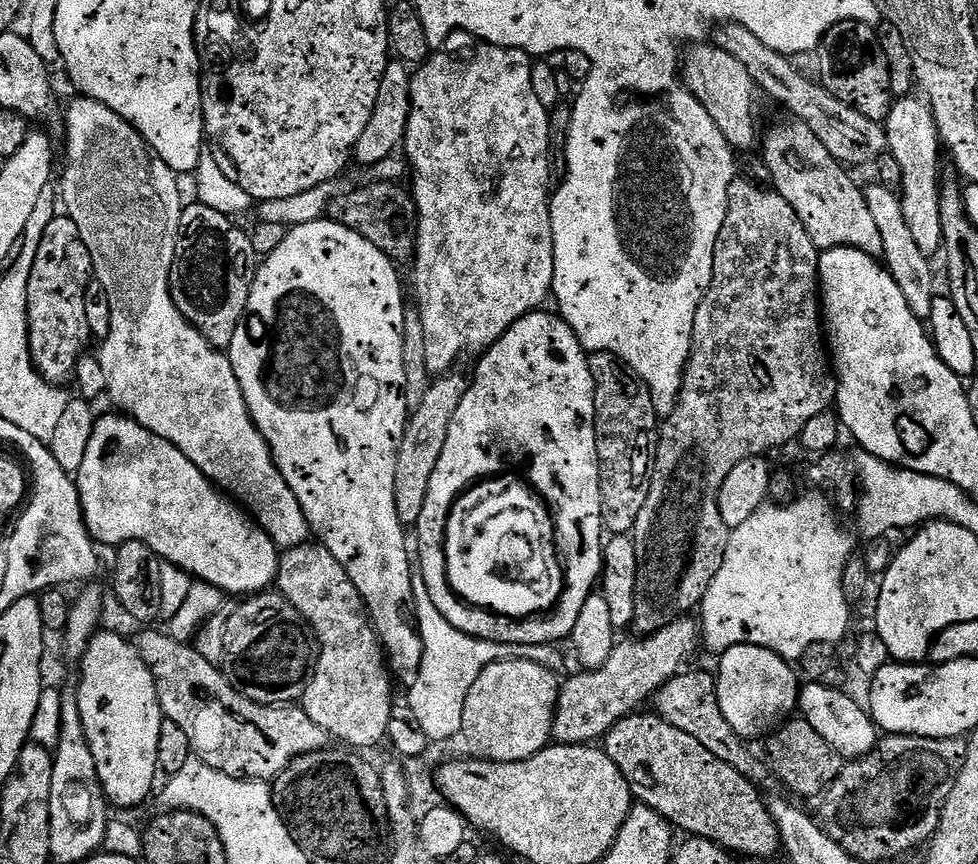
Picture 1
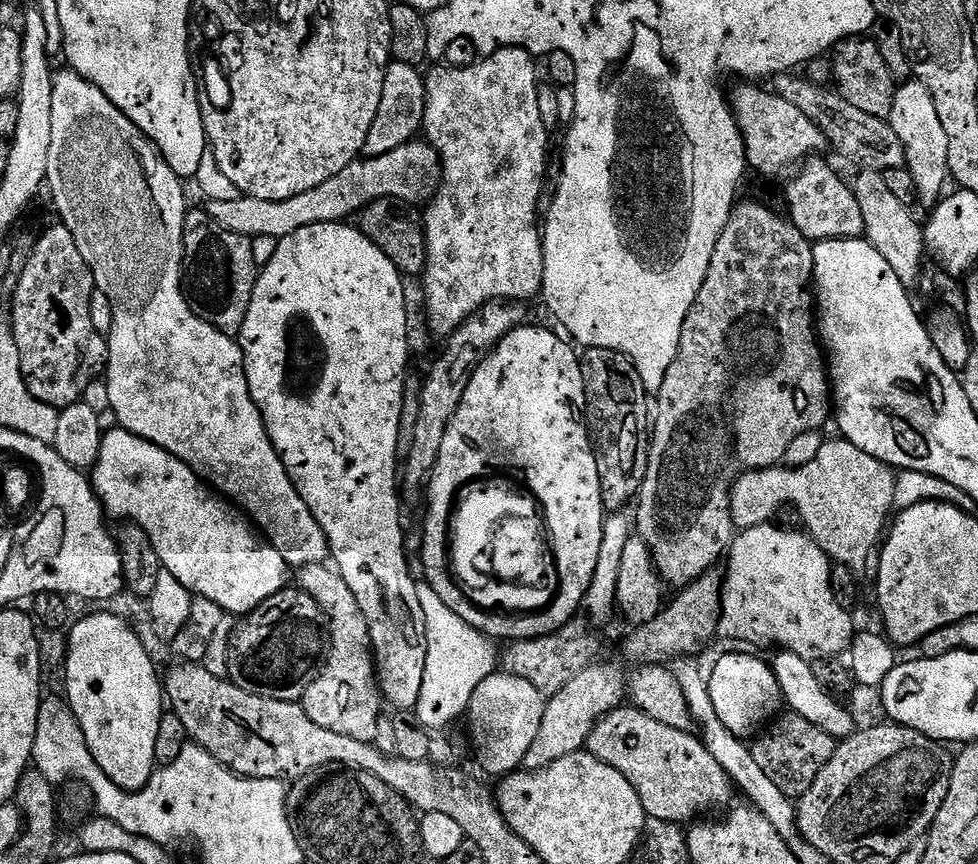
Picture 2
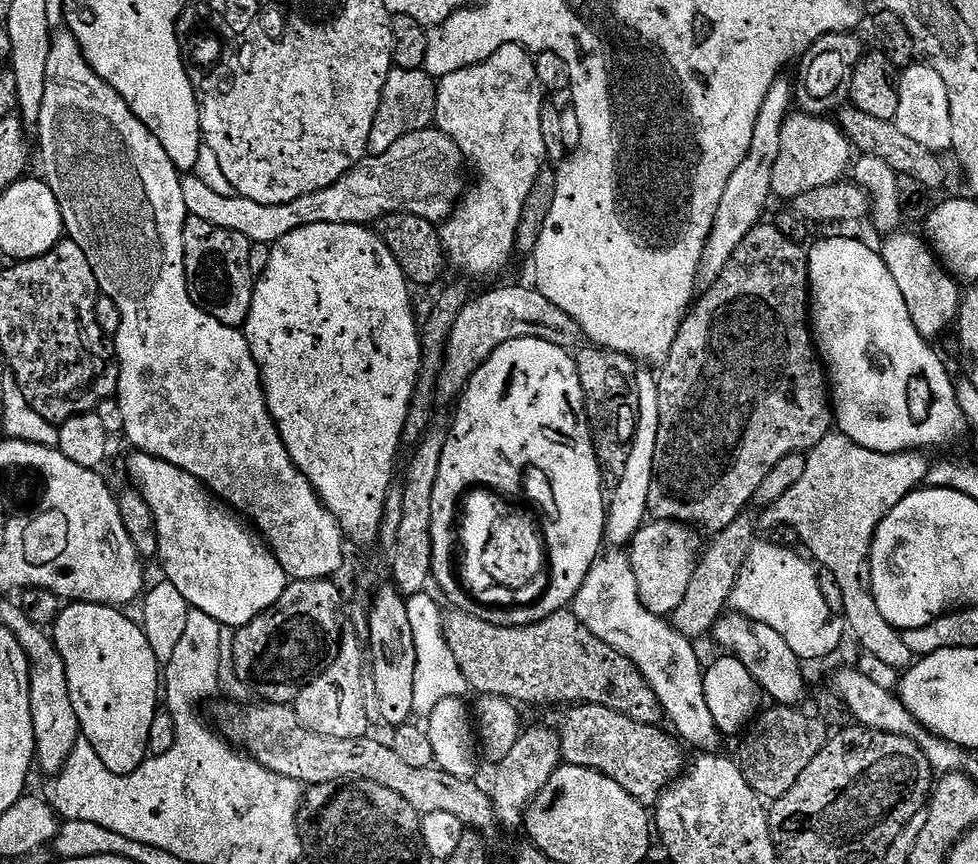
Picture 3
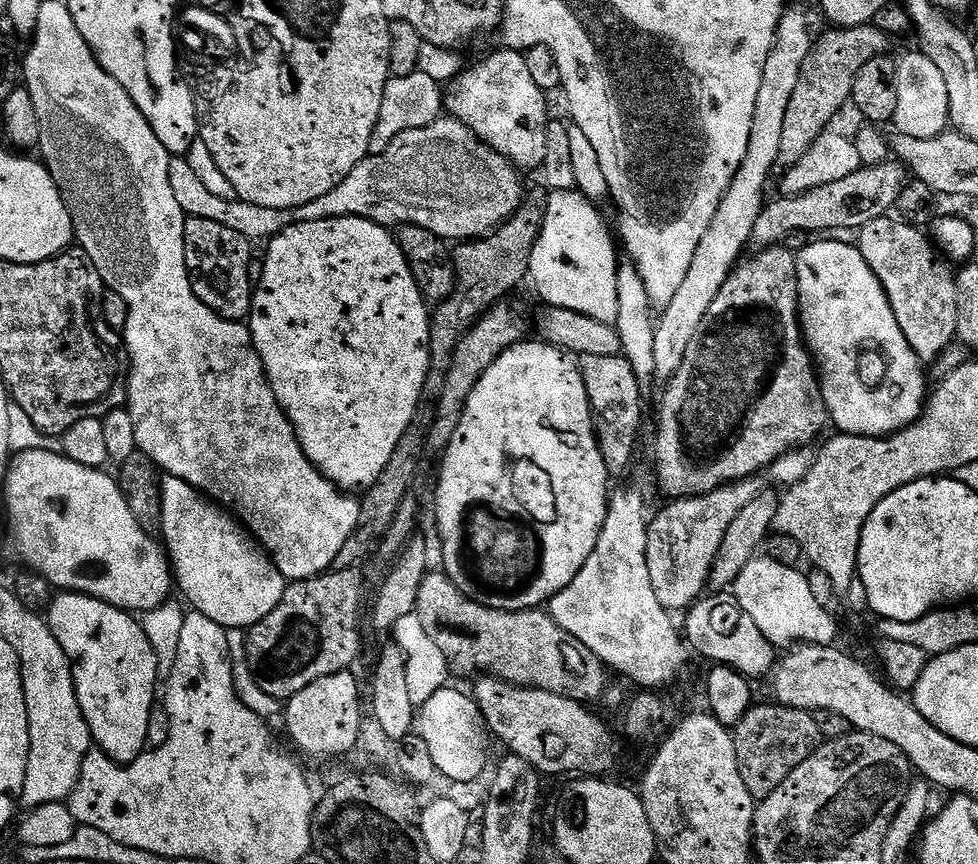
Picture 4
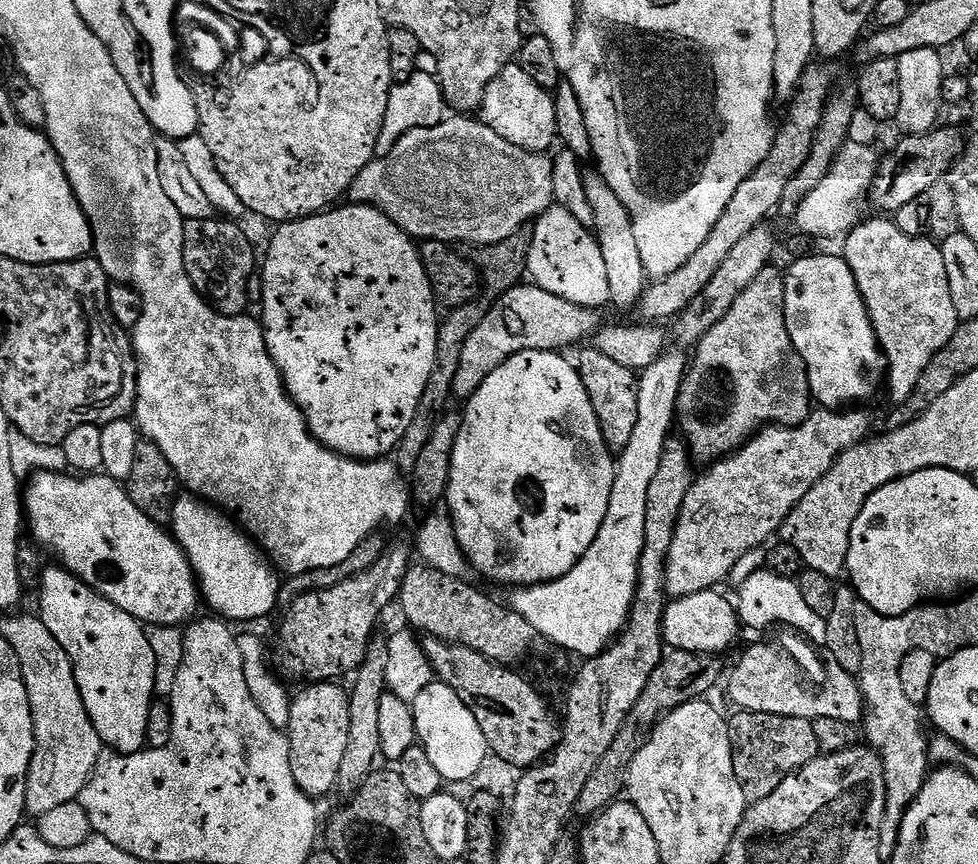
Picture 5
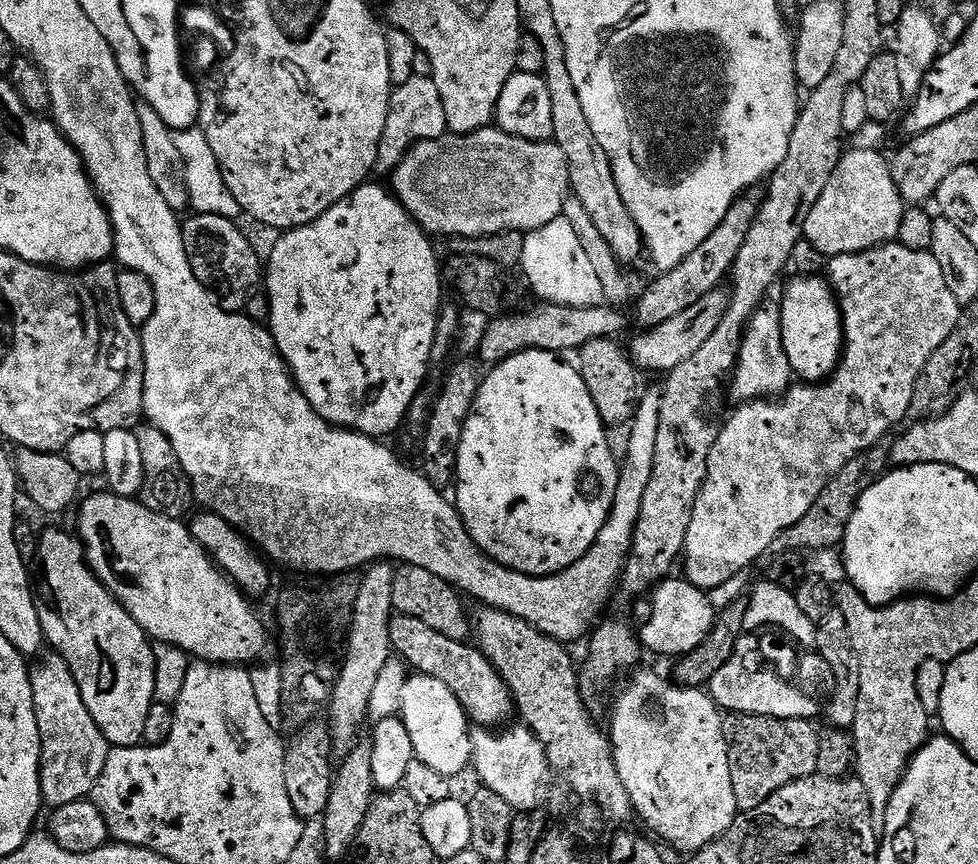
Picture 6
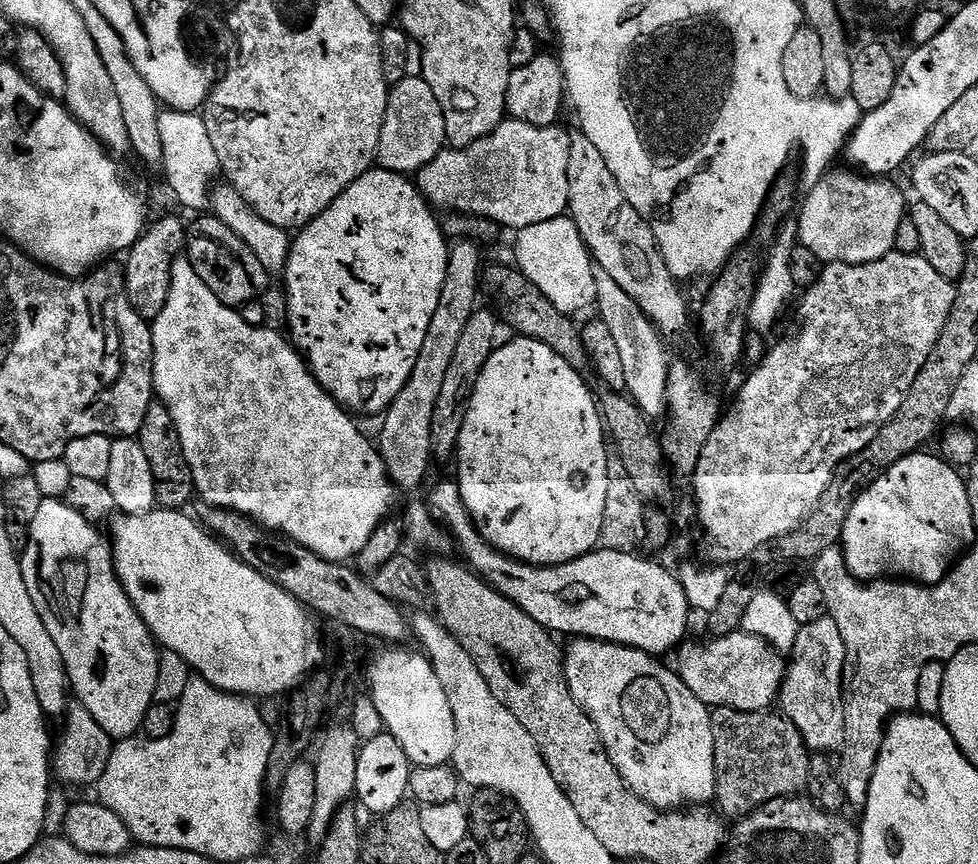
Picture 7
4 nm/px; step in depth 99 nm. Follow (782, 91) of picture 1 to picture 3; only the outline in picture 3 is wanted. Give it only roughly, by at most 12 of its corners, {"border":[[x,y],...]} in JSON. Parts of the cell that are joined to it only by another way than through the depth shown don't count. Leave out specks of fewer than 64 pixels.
{"border":[[839,109],[857,153],[882,158],[927,190],[947,182],[945,157],[893,121]]}

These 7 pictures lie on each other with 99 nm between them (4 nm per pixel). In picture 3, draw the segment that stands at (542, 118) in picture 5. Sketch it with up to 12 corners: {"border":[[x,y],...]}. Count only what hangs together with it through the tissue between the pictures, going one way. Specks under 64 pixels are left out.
{"border":[[534,56],[439,77],[435,127],[476,171],[440,241],[496,276],[546,146]]}

